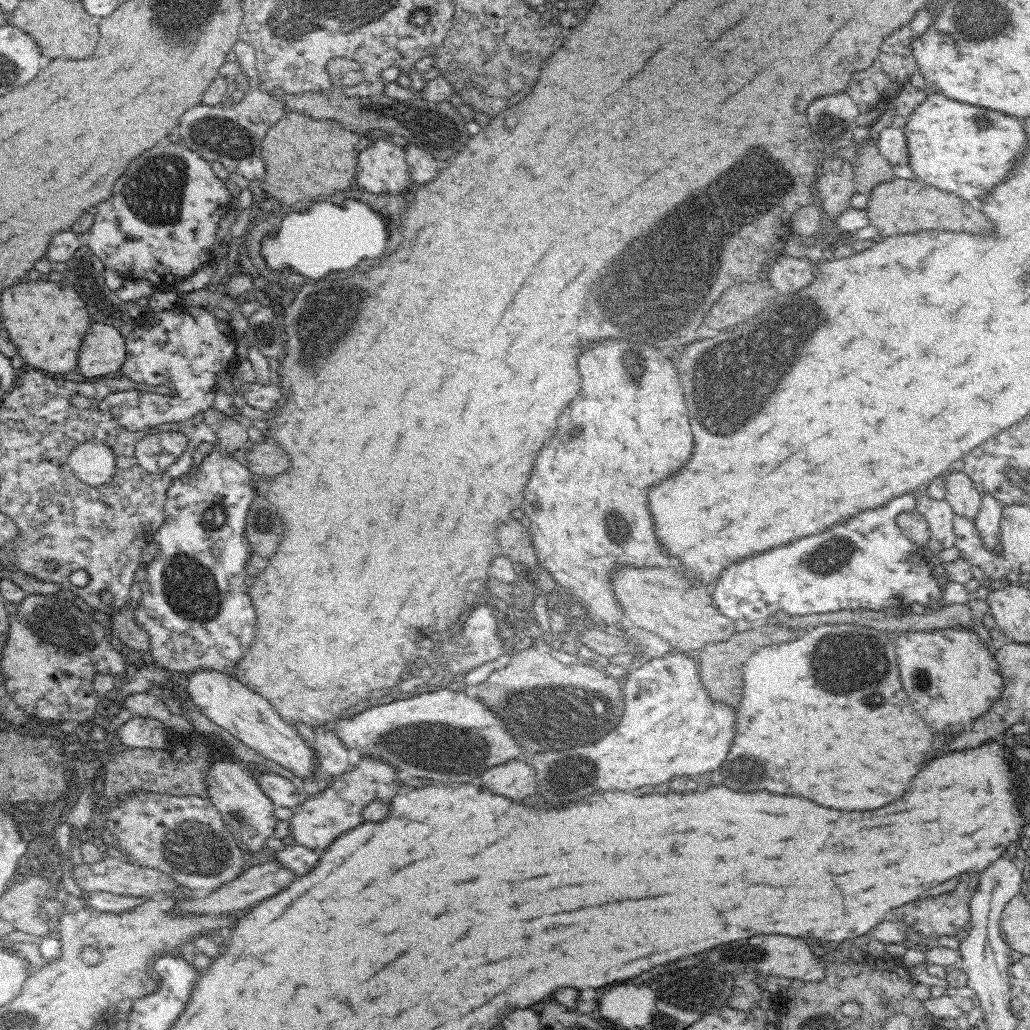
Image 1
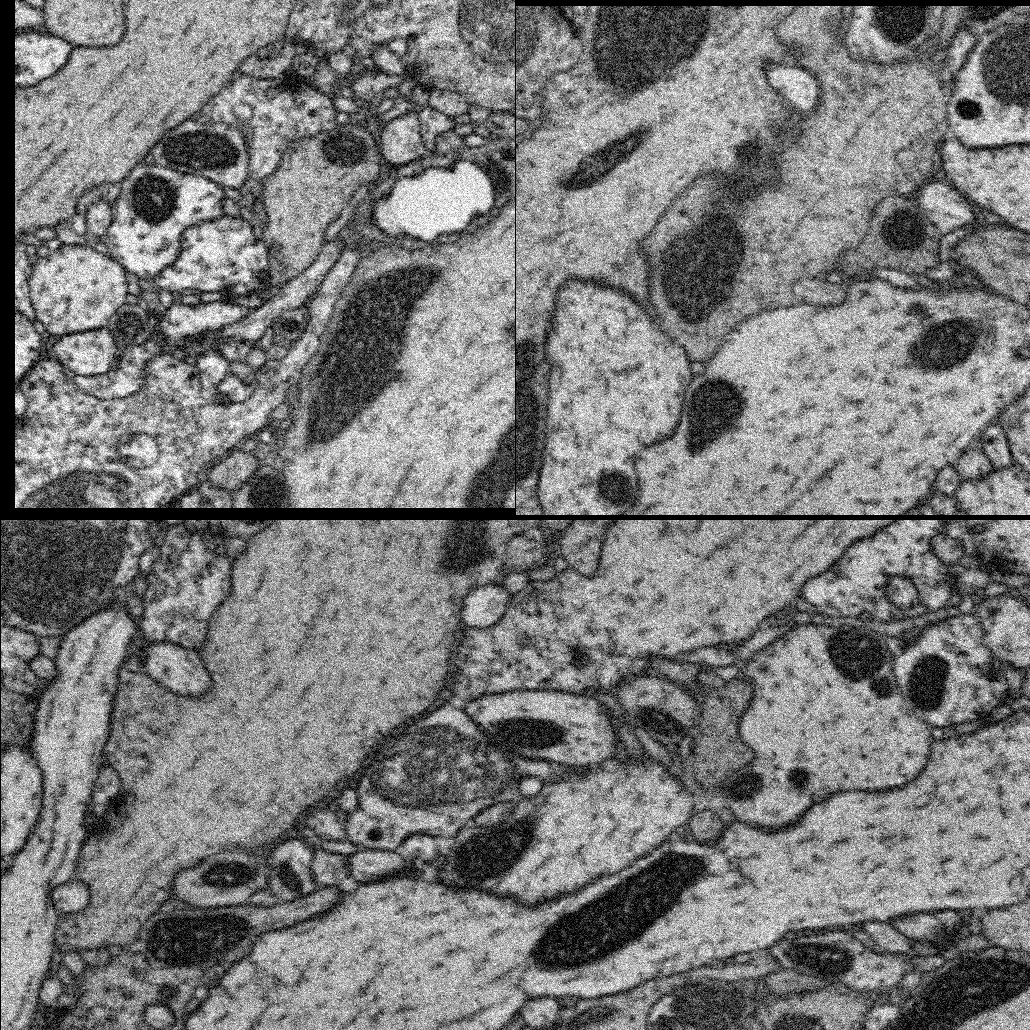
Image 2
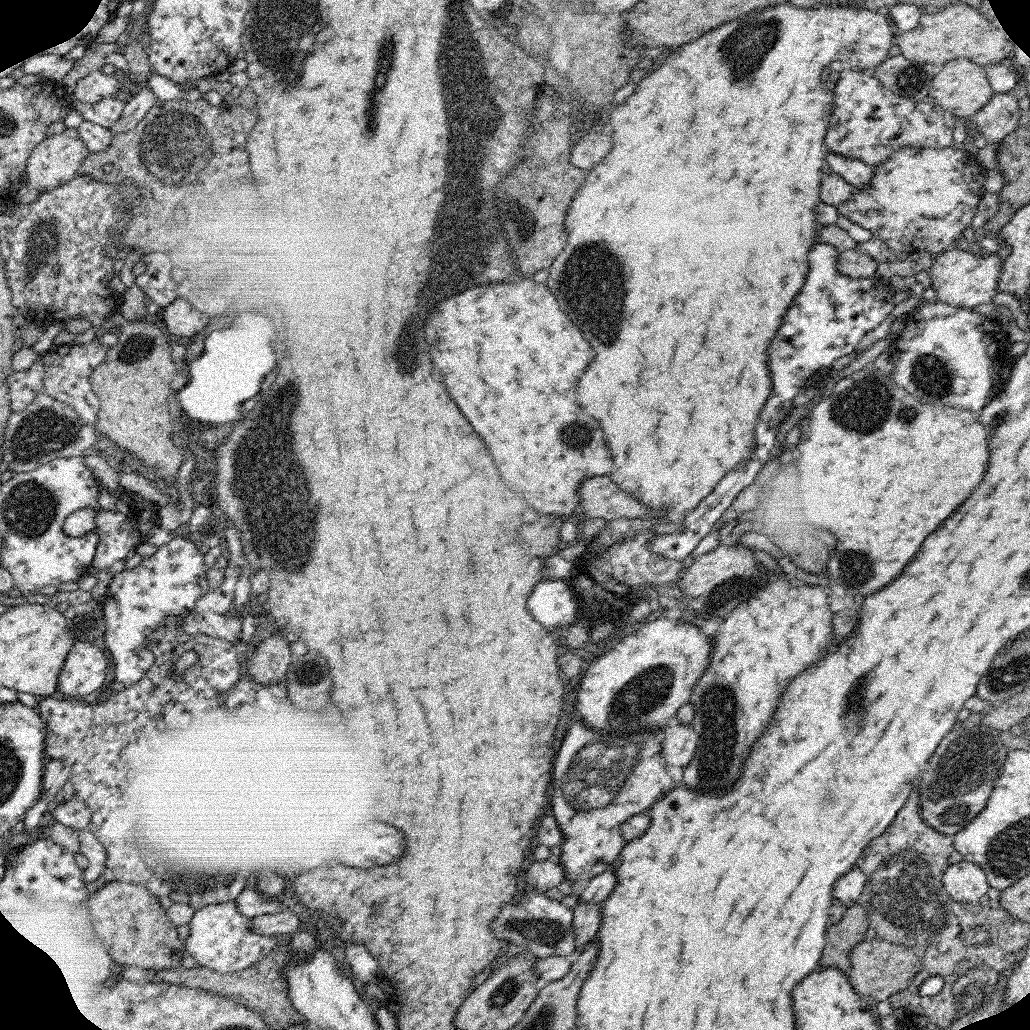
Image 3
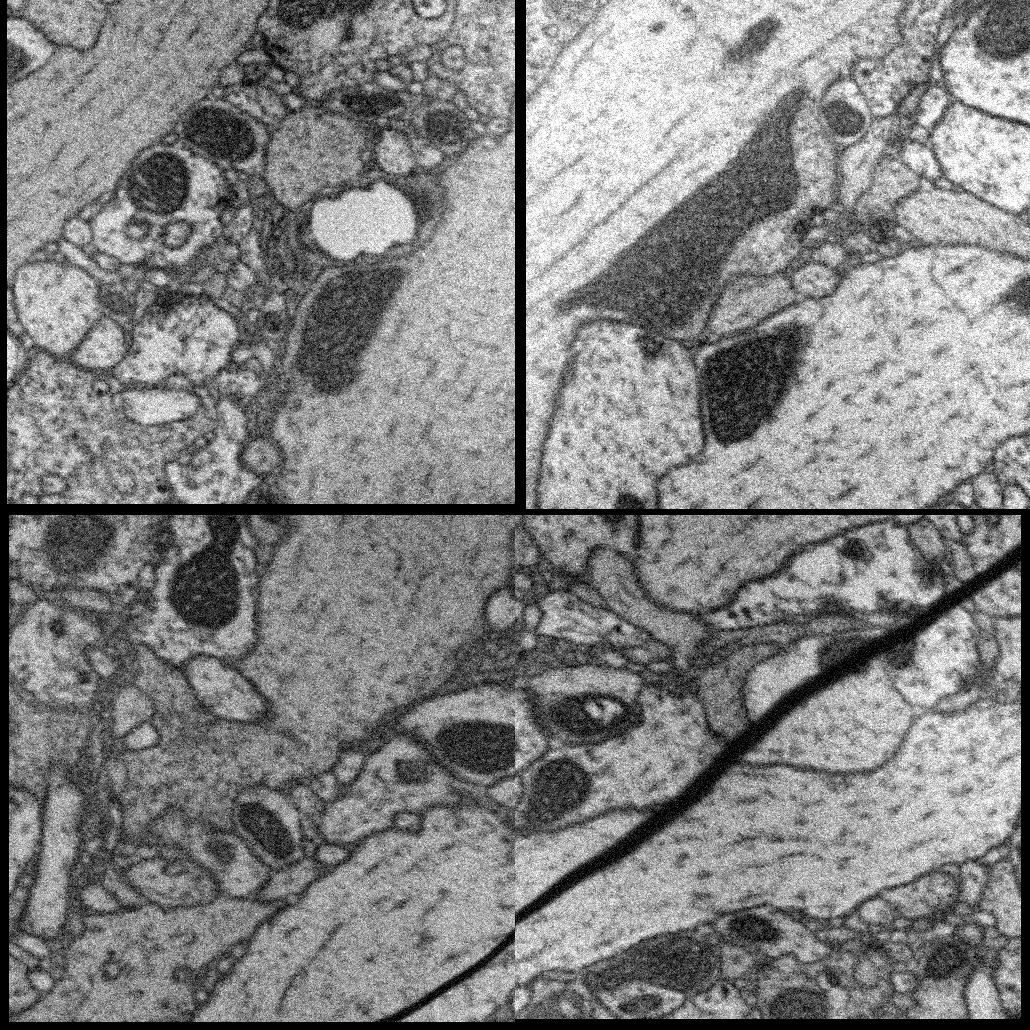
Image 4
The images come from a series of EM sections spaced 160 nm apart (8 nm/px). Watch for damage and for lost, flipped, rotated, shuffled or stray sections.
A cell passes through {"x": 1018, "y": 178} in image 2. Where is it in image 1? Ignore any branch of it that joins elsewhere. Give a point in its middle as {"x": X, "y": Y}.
{"x": 955, "y": 145}

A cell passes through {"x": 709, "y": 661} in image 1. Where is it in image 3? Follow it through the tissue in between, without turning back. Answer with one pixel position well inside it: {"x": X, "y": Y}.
{"x": 808, "y": 546}

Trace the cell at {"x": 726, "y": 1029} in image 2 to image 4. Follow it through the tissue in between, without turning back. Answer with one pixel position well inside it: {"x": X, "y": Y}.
{"x": 651, "y": 991}

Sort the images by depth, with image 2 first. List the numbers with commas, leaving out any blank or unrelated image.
2, 3, 4, 1

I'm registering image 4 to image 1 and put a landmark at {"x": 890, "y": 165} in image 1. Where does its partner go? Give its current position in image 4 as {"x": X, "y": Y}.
{"x": 904, "y": 165}

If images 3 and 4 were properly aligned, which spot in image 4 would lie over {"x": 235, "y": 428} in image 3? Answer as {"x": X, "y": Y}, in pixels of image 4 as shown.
{"x": 363, "y": 259}

